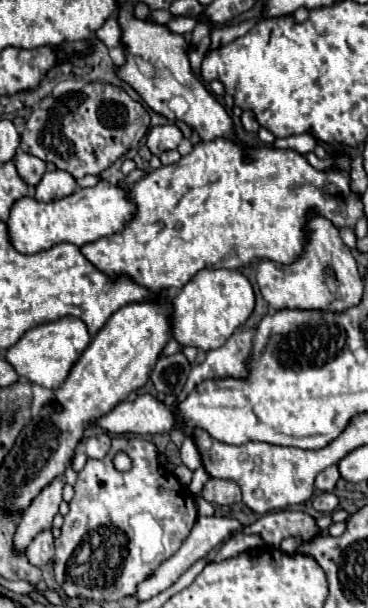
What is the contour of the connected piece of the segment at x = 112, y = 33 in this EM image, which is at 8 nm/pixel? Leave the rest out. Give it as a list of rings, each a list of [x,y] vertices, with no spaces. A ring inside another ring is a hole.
[[[110,17],[98,31],[96,31],[96,37],[108,47],[124,47],[122,43],[122,27],[118,25],[118,17]]]

